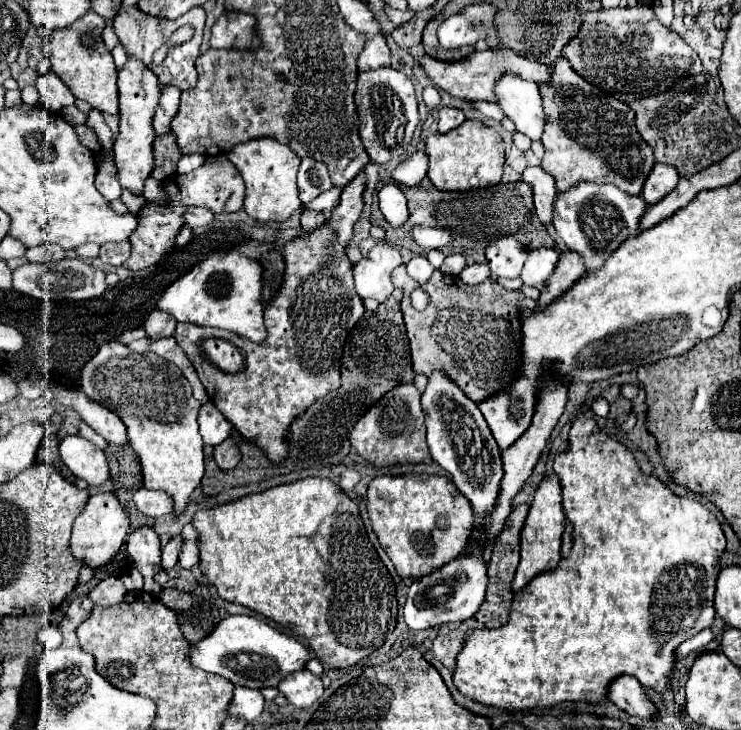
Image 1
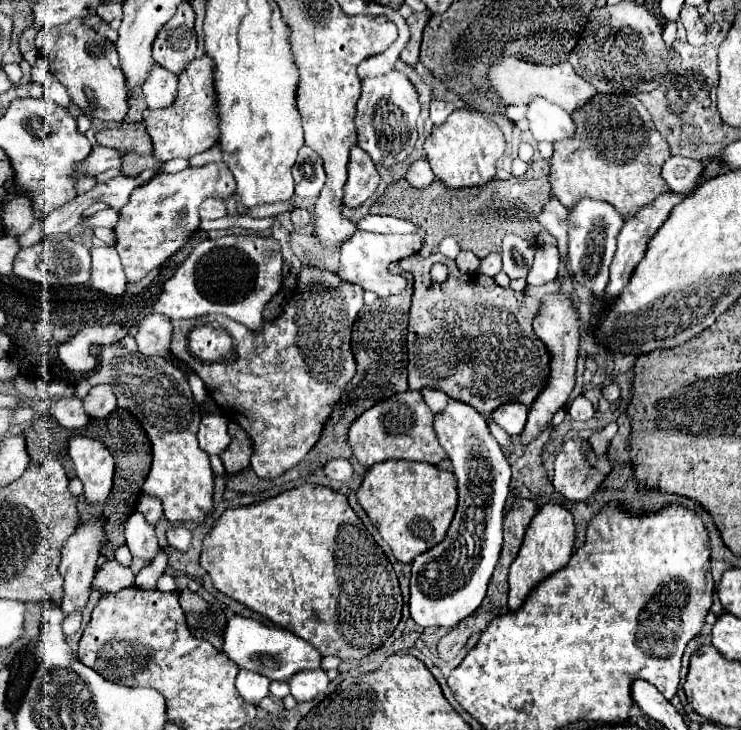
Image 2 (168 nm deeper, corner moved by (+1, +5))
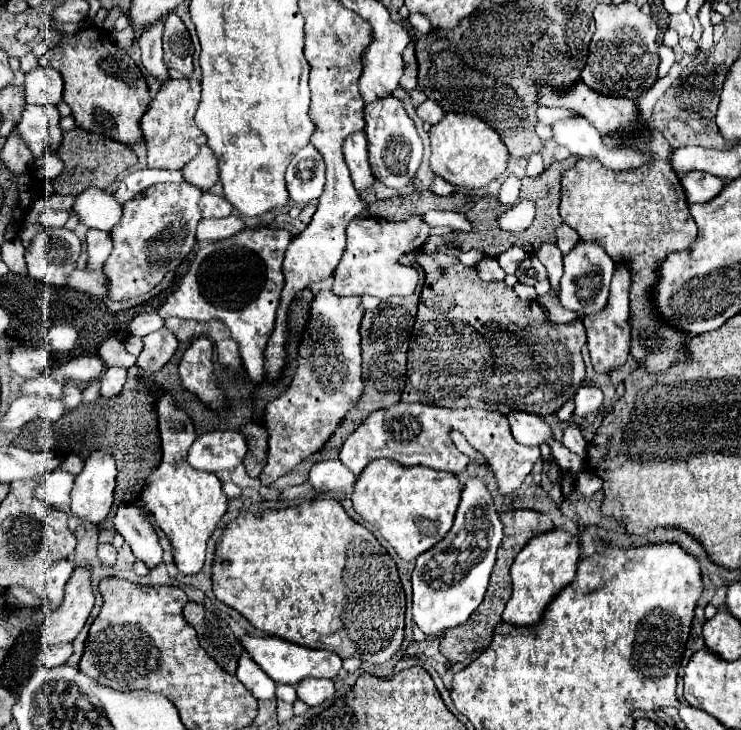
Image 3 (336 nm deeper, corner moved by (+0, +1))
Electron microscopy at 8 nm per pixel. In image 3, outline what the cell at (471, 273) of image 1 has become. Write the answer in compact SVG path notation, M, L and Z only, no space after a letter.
M513 246L513 248L505 250L505 252L497 258L497 262L499 262L499 266L501 266L507 274L513 274L513 272L517 270L517 266L519 266L525 258L527 258L527 252L521 250L521 248L517 248L517 246Z

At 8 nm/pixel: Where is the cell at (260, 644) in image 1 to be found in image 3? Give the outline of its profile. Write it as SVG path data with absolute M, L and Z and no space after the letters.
M243 636L241 644L277 684L299 684L305 678L335 678L343 666L343 660L335 652L305 648L277 636Z

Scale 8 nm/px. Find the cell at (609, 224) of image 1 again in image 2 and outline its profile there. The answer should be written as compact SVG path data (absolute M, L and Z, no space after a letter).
M582 198L574 208L568 210L568 260L576 274L576 280L592 292L602 292L608 284L608 268L616 252L616 238L624 226L622 214L602 200Z

